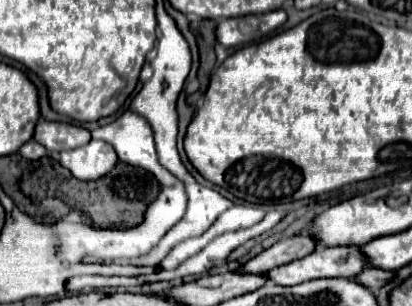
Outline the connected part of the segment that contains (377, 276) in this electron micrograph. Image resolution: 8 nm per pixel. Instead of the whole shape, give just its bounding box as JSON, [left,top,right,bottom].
[359,267,395,289]

